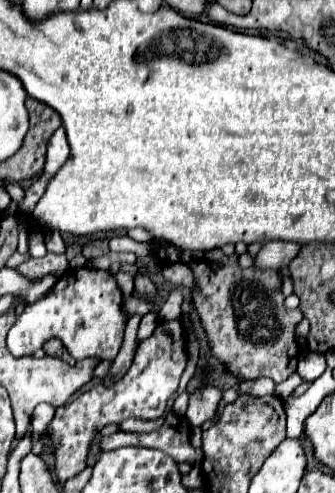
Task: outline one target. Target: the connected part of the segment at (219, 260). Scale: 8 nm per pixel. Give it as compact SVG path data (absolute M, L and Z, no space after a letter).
M161 242L155 244L155 252L165 262L187 262L193 268L199 284L199 292L195 292L193 302L207 334L209 350L217 360L225 362L231 372L245 380L267 376L275 382L283 382L291 370L297 368L293 366L297 358L295 326L303 314L299 308L287 310L283 306L281 280L275 270L255 270L255 274L253 268L241 270L237 266L237 256L227 258L221 250L183 256L181 250Z

